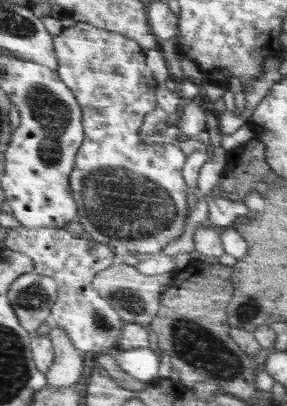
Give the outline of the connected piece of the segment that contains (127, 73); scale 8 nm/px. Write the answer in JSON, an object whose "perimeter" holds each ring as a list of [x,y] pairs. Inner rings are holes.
{"perimeter":[[[77,22],[75,26],[63,27],[62,32],[54,35],[53,47],[58,61],[56,71],[65,81],[66,86],[73,91],[73,95],[84,113],[85,141],[84,144],[80,146],[78,153],[76,153],[74,168],[69,174],[69,191],[76,201],[78,220],[85,229],[85,235],[94,239],[96,242],[119,249],[121,254],[125,253],[126,255],[130,255],[133,252],[138,252],[142,254],[142,257],[147,257],[154,253],[160,253],[162,248],[168,246],[172,240],[176,240],[176,238],[184,232],[184,218],[186,218],[186,214],[188,214],[188,208],[186,208],[187,182],[185,178],[182,178],[184,174],[182,166],[185,166],[184,160],[186,160],[186,154],[184,154],[180,148],[176,148],[174,144],[170,144],[172,150],[156,150],[154,145],[142,142],[140,132],[143,122],[145,122],[145,117],[156,108],[156,96],[154,96],[156,80],[152,78],[152,74],[150,74],[148,68],[146,68],[146,54],[144,54],[144,50],[142,50],[142,46],[126,35],[118,34],[114,31],[103,29],[102,27],[95,27],[90,23]]]}

